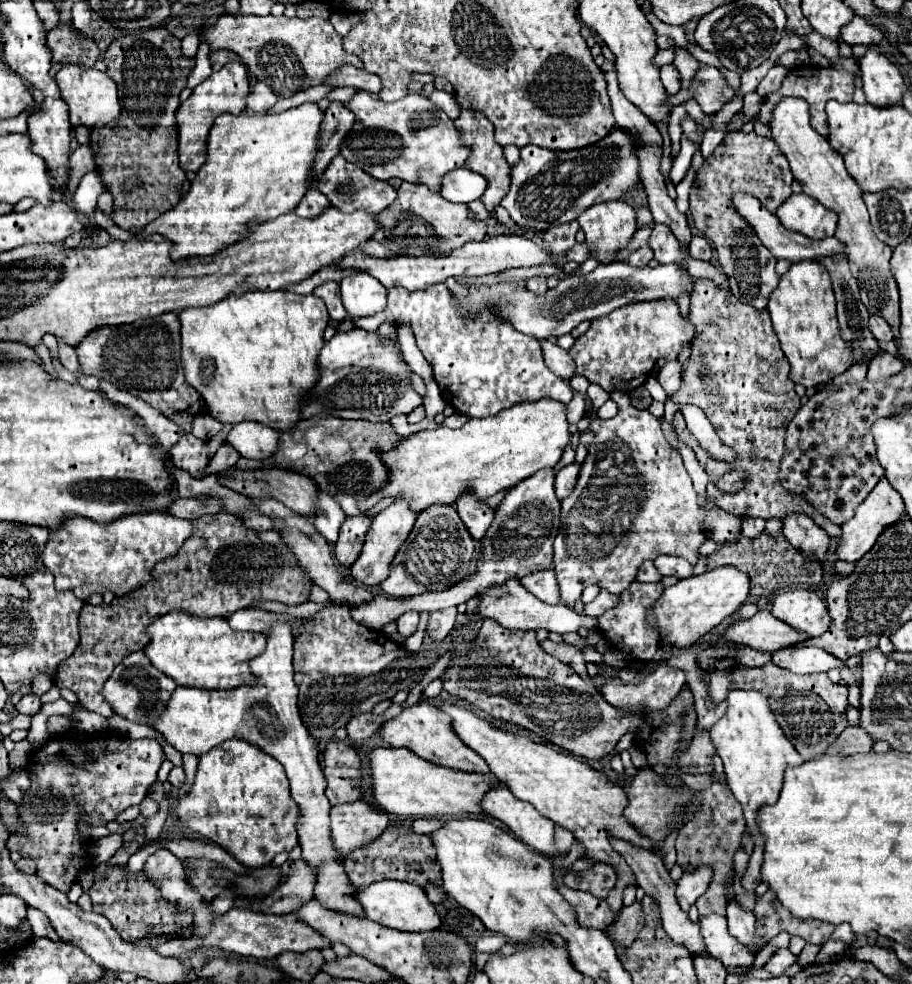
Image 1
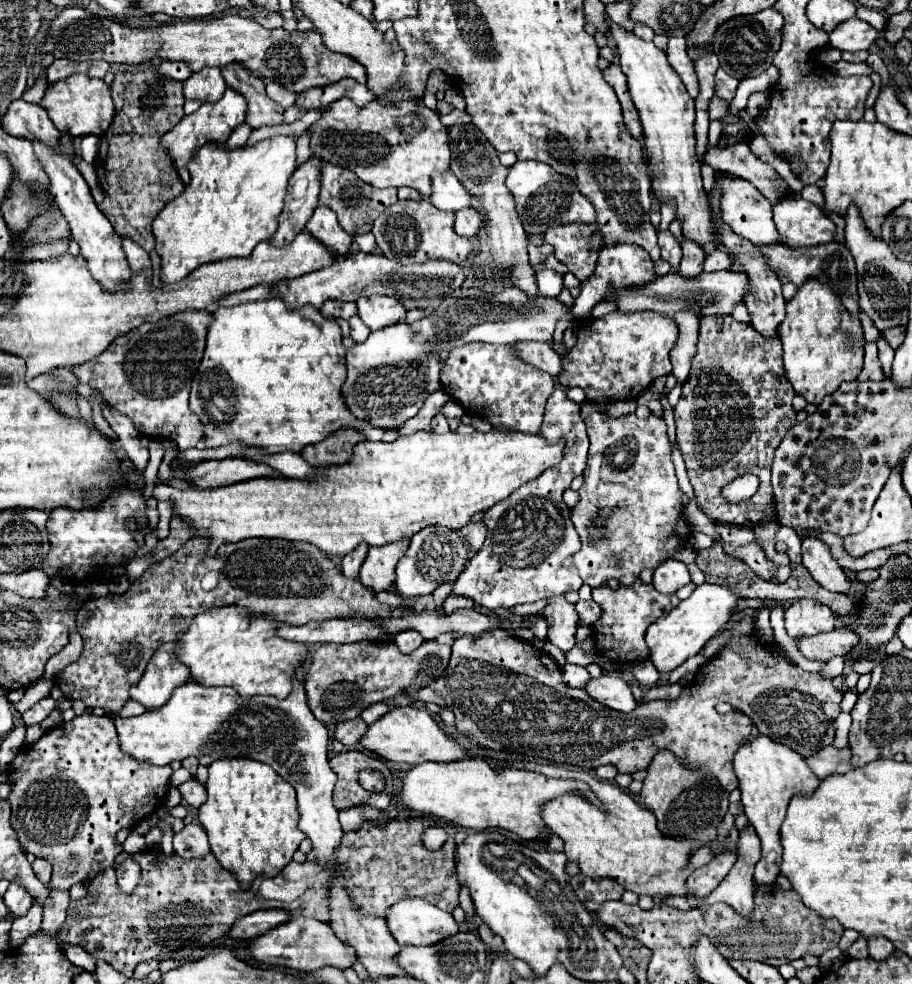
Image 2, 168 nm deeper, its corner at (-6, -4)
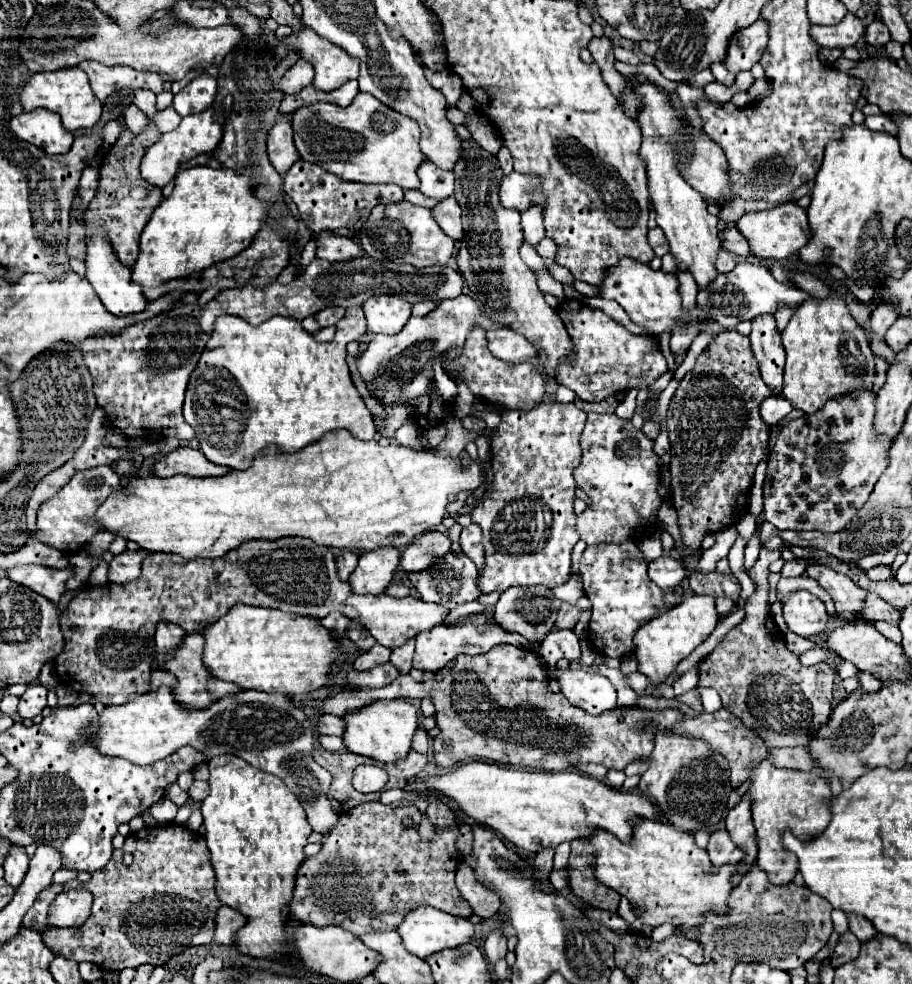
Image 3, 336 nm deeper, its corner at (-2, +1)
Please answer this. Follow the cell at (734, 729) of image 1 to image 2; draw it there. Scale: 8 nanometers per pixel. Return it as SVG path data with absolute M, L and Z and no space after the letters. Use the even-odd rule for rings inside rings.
M764 735L752 737L746 745L738 749L734 757L734 771L740 779L744 813L762 841L762 859L756 865L754 881L758 885L770 885L780 875L780 863L782 863L780 825L784 821L786 807L796 793L812 795L820 785L820 779L804 763L804 757L796 755L794 751L790 751L790 747L784 747L782 743L776 743Z

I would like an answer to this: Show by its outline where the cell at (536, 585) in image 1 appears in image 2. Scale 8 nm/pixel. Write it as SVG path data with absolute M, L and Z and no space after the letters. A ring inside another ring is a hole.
M564 595L550 597L548 607L544 609L548 621L548 641L560 647L564 653L576 645L576 630L579 617L575 606L570 605Z

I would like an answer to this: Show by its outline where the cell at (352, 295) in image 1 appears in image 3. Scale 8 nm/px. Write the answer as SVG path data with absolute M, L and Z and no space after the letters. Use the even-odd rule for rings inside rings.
M372 296L362 304L368 332L376 334L396 334L402 330L404 322L410 318L410 302L404 302L400 296Z

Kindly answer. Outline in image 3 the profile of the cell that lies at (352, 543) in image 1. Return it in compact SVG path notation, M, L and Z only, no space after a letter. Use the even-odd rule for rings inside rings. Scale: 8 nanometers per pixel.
M342 552L338 558L336 558L336 568L338 568L338 576L342 580L348 580L352 570L356 568L356 562L358 562L358 554L356 552Z

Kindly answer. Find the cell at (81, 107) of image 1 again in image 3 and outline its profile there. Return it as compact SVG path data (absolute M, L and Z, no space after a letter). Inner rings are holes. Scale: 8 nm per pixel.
M64 68L58 72L34 74L28 80L28 84L24 86L24 90L20 94L20 102L22 102L24 110L46 108L50 112L56 112L62 118L64 128L70 132L92 128L100 122L100 116L102 116L102 102L92 92L88 76L80 68Z

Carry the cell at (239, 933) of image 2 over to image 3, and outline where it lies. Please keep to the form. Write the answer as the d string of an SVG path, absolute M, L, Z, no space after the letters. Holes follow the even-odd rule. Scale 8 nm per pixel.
M222 906L216 914L216 936L218 944L232 944L236 940L236 932L246 924L246 916L234 908Z

